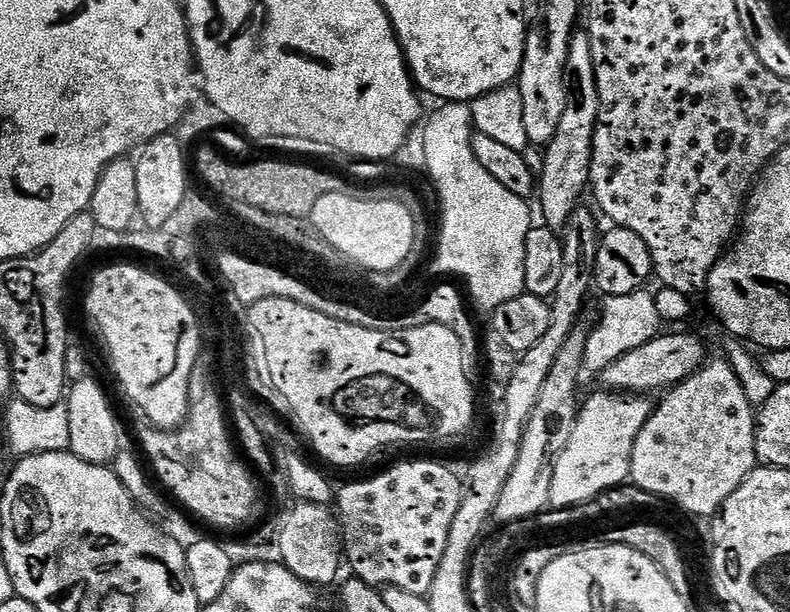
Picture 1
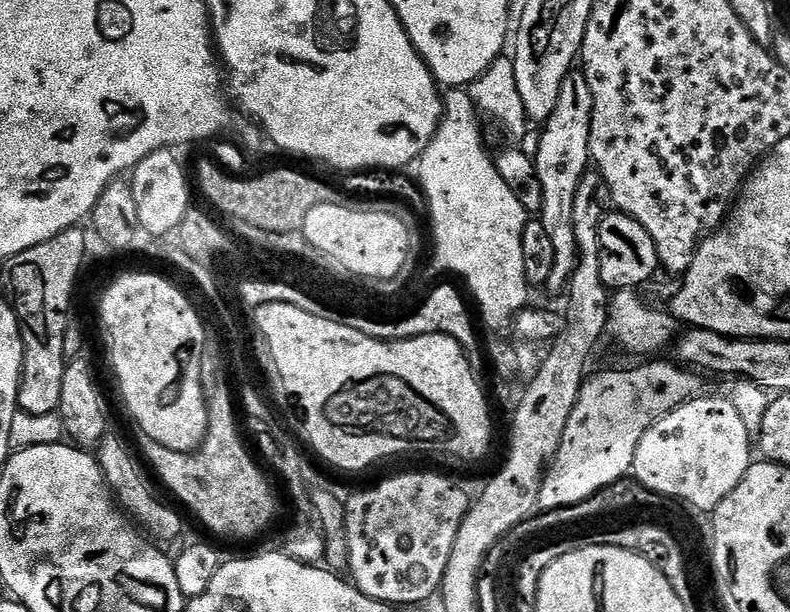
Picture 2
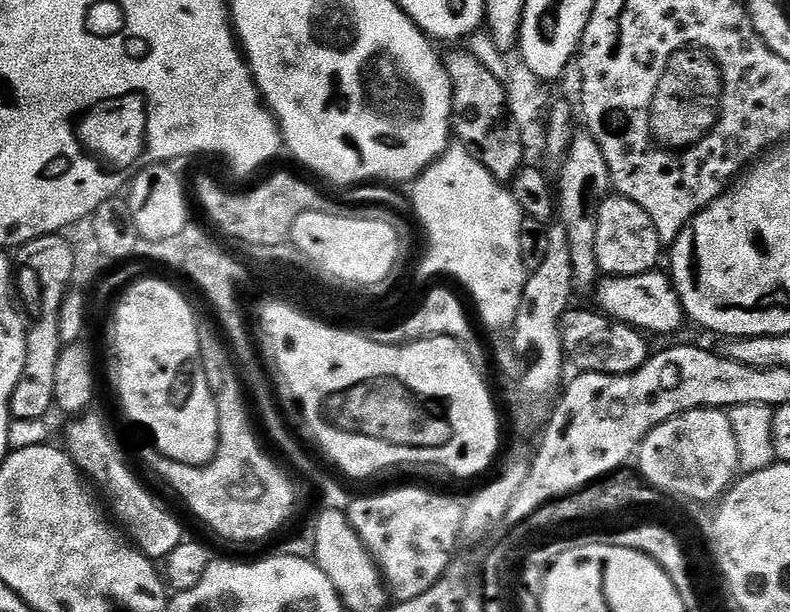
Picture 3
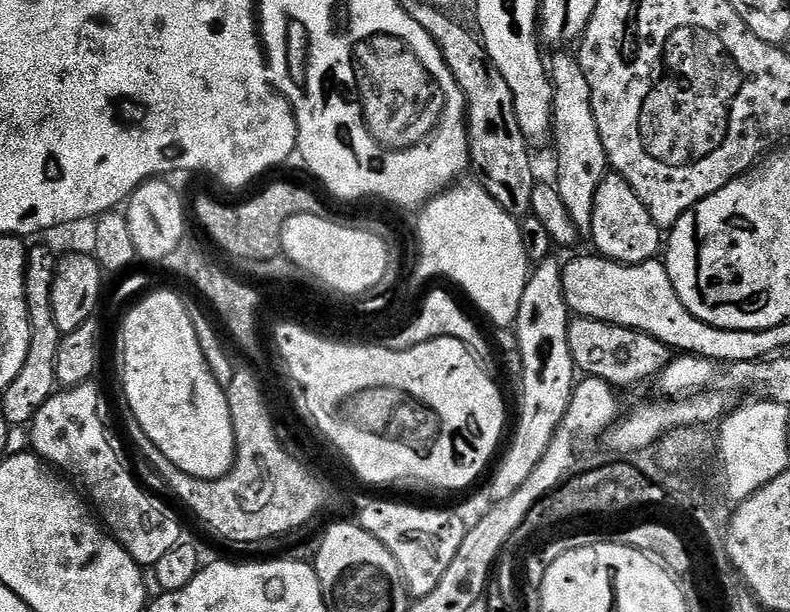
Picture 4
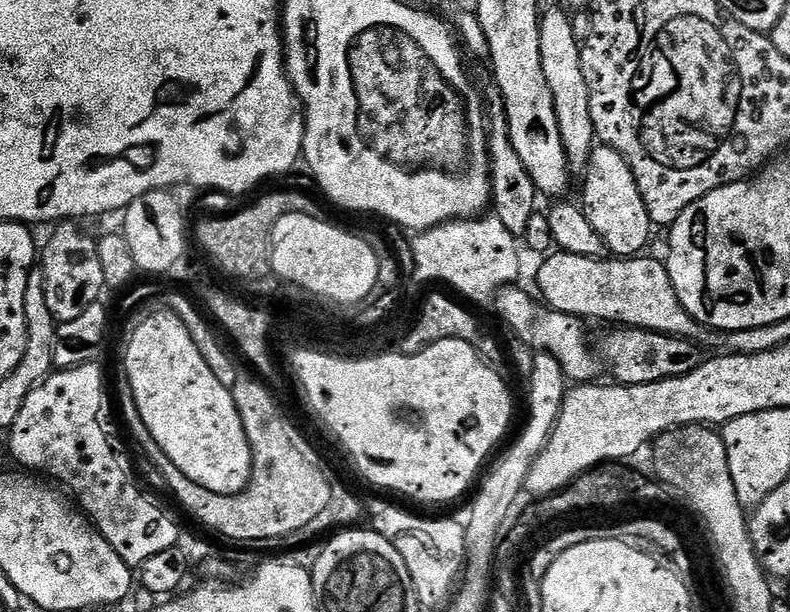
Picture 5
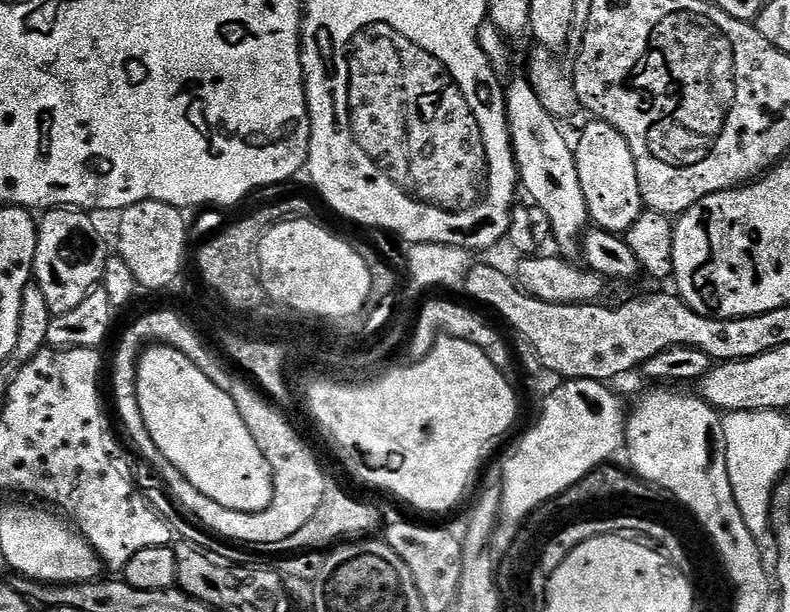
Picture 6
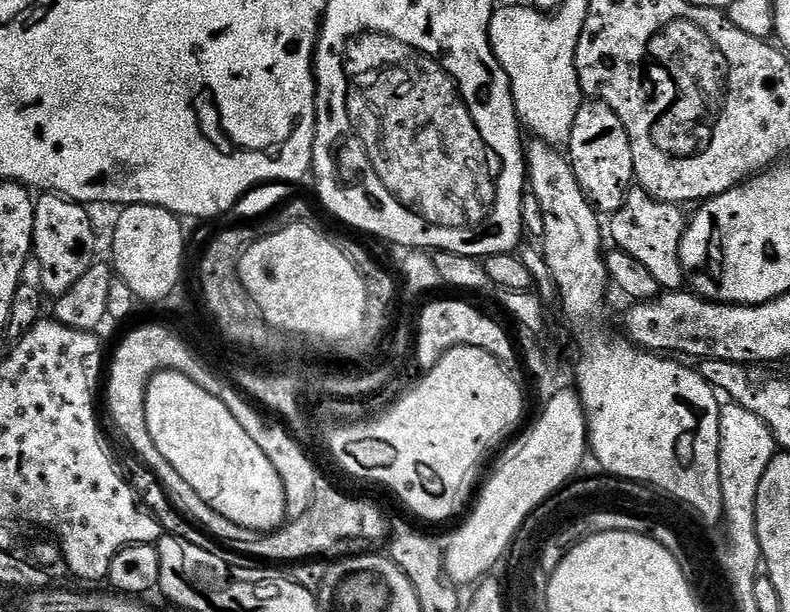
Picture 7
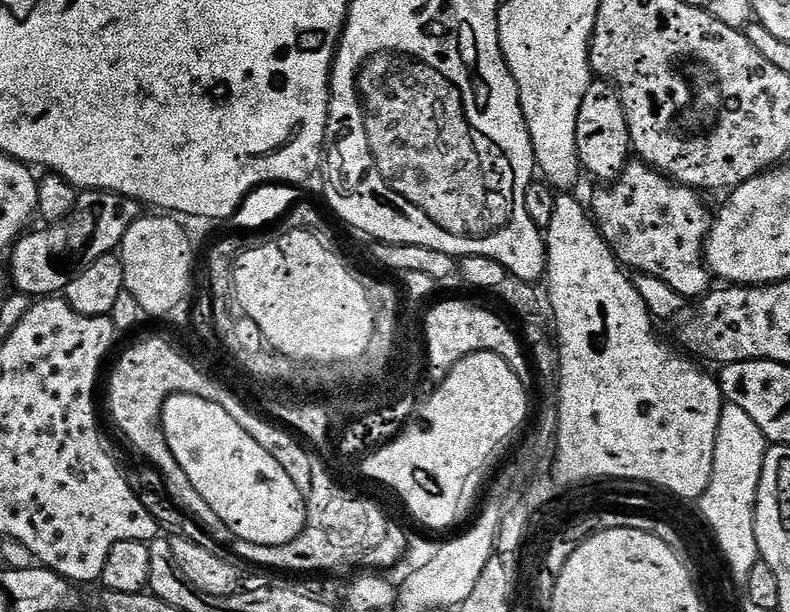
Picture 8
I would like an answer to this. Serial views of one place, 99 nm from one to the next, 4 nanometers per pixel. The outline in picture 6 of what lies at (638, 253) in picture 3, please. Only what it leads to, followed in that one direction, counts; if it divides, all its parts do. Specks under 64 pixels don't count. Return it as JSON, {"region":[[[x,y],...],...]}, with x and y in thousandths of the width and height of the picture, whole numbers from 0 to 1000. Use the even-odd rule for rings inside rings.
{"region":[[[749,193],[746,198],[734,216],[734,230],[727,235],[732,297],[737,304],[737,317],[742,317],[746,361],[768,379],[794,382],[797,369],[803,369],[811,346],[816,345],[815,325],[808,310],[803,252],[797,252],[792,225],[787,225],[777,206],[766,196]]]}

